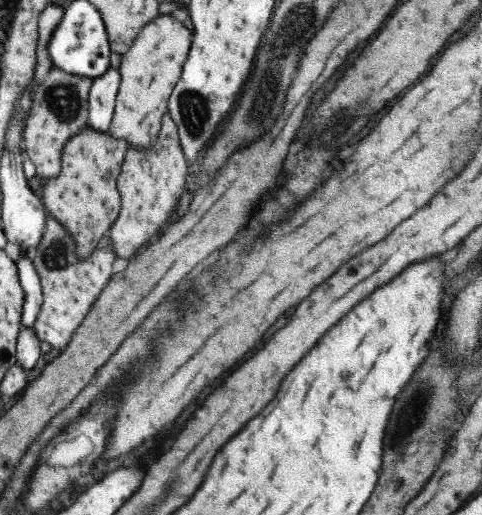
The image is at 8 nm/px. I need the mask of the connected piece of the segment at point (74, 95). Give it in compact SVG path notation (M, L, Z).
M50 66L44 82L36 87L30 99L30 110L22 129L21 148L32 161L36 175L43 181L60 172L61 148L65 141L87 127L88 89L91 82L91 78L71 75L57 66Z

